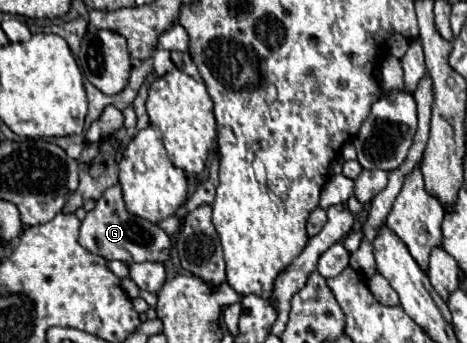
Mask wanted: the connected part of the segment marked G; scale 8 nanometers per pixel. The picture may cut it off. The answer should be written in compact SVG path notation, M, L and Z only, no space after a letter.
M119 184L111 186L97 200L97 206L91 212L87 212L87 218L80 226L79 243L93 254L97 254L105 260L119 260L125 266L139 264L145 260L157 260L163 264L169 260L169 250L171 250L169 236L157 224L137 218L125 210L123 192L121 192Z

